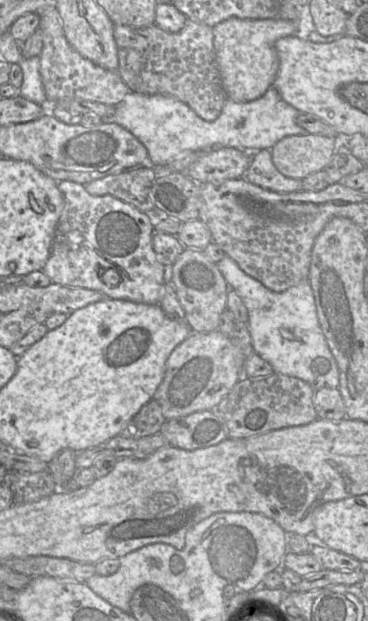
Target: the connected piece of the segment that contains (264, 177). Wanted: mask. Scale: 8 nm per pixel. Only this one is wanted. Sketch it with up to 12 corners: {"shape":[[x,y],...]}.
{"shape":[[269,149],[253,153],[244,178],[277,193],[302,190],[302,179],[277,170]]}

